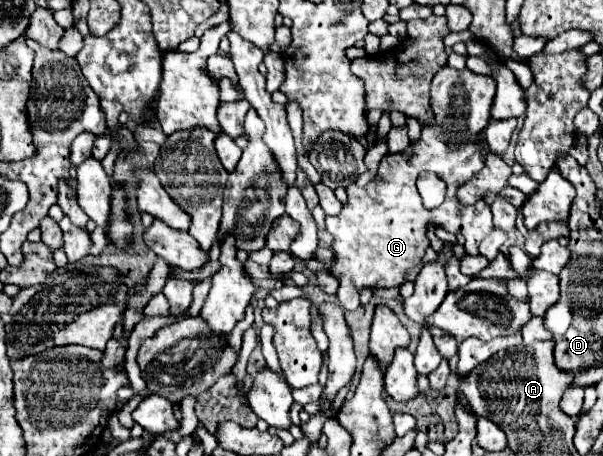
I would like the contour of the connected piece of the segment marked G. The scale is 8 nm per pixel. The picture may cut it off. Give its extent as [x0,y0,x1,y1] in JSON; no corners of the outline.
[325,67,493,311]

